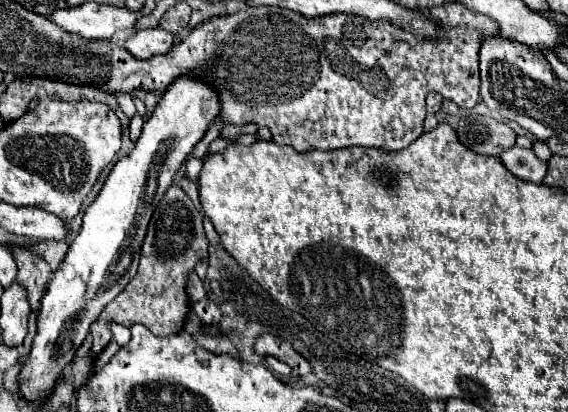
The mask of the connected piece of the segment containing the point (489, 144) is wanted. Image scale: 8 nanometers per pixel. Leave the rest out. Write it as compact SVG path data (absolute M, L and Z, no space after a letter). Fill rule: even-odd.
M481 114L463 116L457 124L457 138L461 140L461 144L465 144L465 148L477 154L487 154L487 156L499 156L503 150L515 146L515 132L507 124L493 120L489 116L481 116Z

